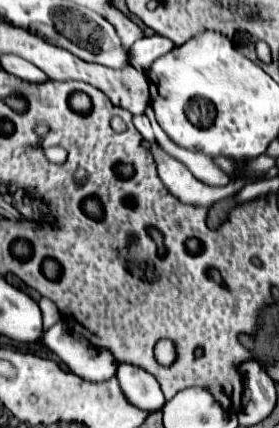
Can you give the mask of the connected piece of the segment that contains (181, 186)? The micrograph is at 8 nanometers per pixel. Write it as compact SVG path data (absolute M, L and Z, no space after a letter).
M151 143L151 151L155 155L159 177L161 177L163 185L177 199L181 199L183 203L189 203L189 205L199 205L199 207L211 209L217 203L217 193L236 193L245 185L254 182L252 179L231 179L227 187L209 187L209 185L201 183L199 179L195 179L195 175L191 175L191 171L181 161L167 155L157 143Z

